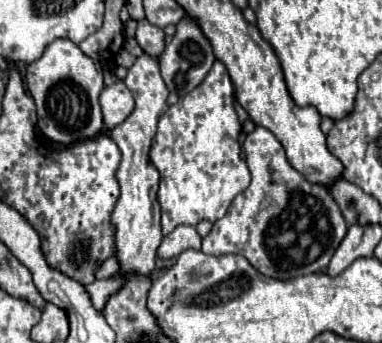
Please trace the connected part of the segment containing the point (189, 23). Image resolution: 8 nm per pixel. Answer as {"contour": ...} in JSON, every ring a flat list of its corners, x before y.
{"contour":[[185,17,183,21,177,23,177,33,175,33,173,41,159,55,161,77,163,77,163,81,165,81,165,85,171,93,177,93,179,97,183,97,183,95,191,93,191,89,195,89,205,79,205,75,209,73,213,61,215,61,215,57,213,57,211,45,209,45,207,37,203,35,197,19]]}

